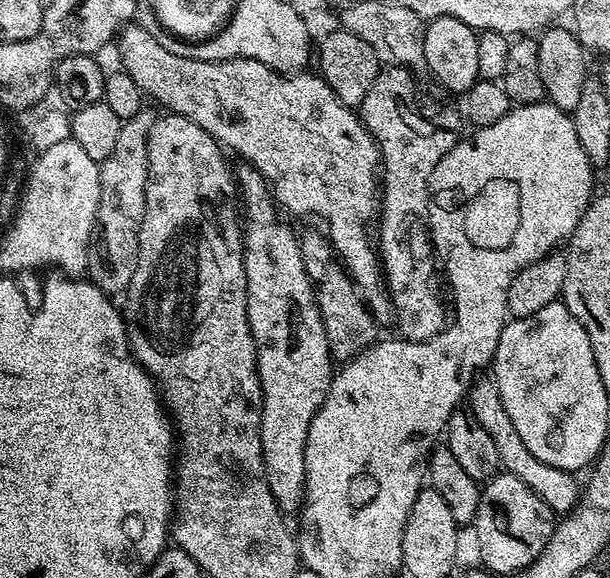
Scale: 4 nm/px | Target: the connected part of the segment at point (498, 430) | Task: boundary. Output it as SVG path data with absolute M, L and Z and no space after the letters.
M477 379L469 387L466 393L466 408L471 412L478 422L482 422L486 434L490 434L490 439L494 441L494 446L498 449L498 458L500 459L500 468L507 475L518 478L550 506L554 514L567 514L576 506L577 500L580 499L582 491L581 485L576 485L577 477L566 470L558 470L554 466L546 466L546 462L538 462L530 450L526 450L526 442L518 435L518 430L514 430L514 422L510 422L510 414L506 414L506 406L502 406L502 394L498 394L498 386L495 379L488 380Z

